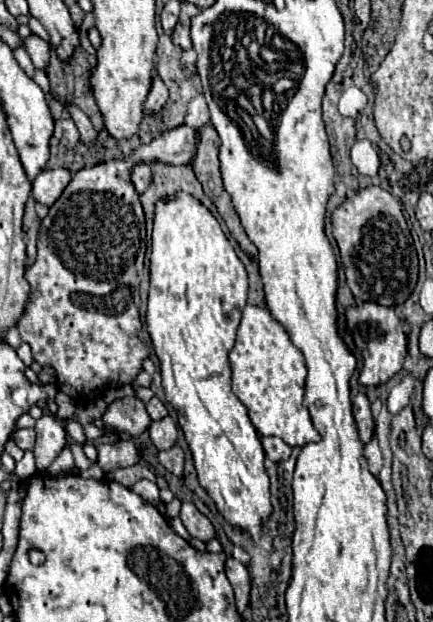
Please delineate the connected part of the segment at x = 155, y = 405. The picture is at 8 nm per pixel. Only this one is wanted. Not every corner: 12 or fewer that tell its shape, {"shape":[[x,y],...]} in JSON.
{"shape":[[156,396],[146,404],[152,420],[162,420],[168,410]]}

